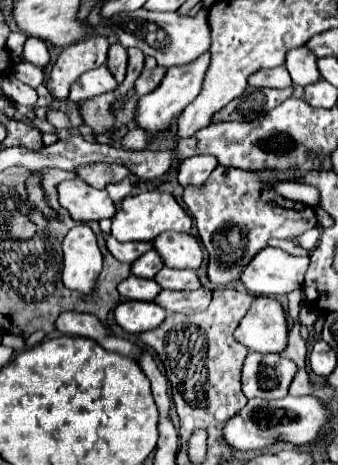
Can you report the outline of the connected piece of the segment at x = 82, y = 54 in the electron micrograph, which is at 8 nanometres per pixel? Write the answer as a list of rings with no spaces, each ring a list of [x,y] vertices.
[[[99,33],[93,39],[85,39],[77,45],[69,45],[61,51],[59,59],[53,65],[51,77],[47,81],[47,89],[57,99],[67,99],[71,83],[85,71],[95,69],[105,63],[109,49],[107,35]]]

